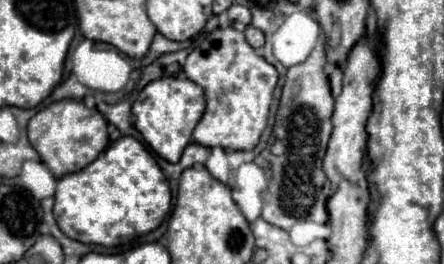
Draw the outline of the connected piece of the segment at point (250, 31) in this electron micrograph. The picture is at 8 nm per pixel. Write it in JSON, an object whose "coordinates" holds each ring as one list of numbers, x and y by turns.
{"coordinates":[[248,25,248,27,246,27,246,31,244,31,244,35,246,35,246,41,248,41,254,49,260,49,260,47,264,45,264,33,262,33,260,29,256,29,256,27]]}

